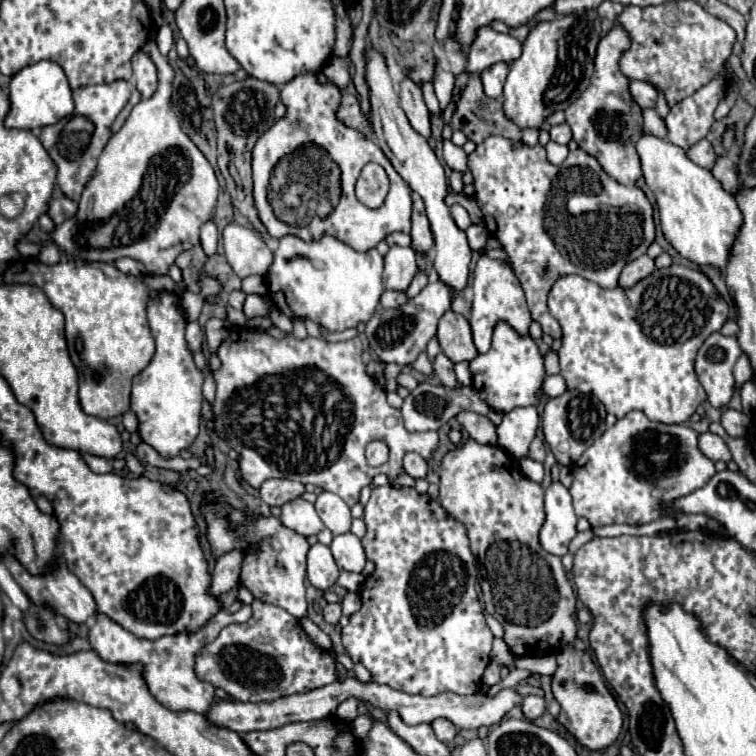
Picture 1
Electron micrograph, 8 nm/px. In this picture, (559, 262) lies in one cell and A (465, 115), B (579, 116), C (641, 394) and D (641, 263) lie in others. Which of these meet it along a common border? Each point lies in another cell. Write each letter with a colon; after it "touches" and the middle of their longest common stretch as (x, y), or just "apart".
A: touches (500, 135)
B: touches (604, 169)
C: touches (554, 283)
D: touches (627, 263)

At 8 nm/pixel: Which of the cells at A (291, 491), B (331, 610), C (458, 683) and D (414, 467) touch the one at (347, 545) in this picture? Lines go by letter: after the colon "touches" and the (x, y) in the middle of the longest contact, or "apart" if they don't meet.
A: apart
B: apart
C: touches (363, 550)
D: apart

